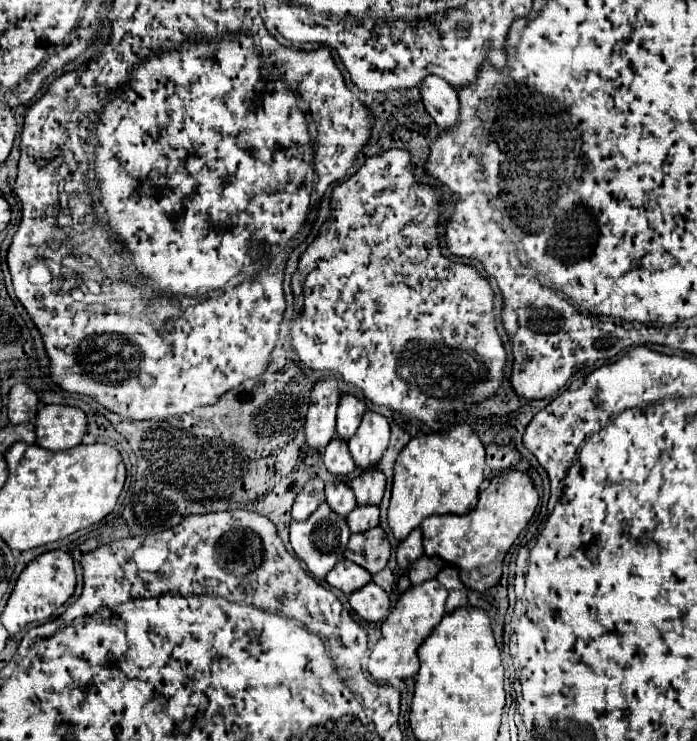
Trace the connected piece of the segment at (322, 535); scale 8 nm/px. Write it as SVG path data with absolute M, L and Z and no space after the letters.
M323 502L307 520L291 522L291 546L293 546L295 554L307 564L307 570L319 580L323 580L327 576L327 572L343 558L349 536L351 536L351 532L347 528L347 520L343 516L331 512L327 502Z

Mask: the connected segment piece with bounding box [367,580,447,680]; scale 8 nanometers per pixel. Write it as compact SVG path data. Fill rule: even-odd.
M427 580L417 586L409 586L407 592L401 594L395 608L383 620L381 638L373 646L367 658L367 670L375 680L391 680L391 678L413 678L419 670L417 648L419 644L433 632L435 624L441 622L445 614L447 590L437 580Z

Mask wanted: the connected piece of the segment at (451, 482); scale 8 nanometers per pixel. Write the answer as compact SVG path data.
M453 424L447 430L431 432L413 438L399 454L395 462L395 478L393 478L393 494L389 504L389 526L397 540L403 540L411 530L415 530L423 518L433 514L467 514L477 506L479 486L485 480L485 448L475 430L469 424Z

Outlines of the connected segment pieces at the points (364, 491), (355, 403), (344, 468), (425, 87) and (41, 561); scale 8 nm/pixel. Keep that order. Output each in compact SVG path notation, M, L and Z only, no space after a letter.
M377 468L361 472L351 480L351 488L359 504L379 504L385 492L385 474Z
M353 394L341 396L339 408L337 408L337 436L343 440L349 440L359 428L363 412L365 412L365 402L361 402L357 396Z
M333 436L331 444L327 444L327 448L323 452L323 462L325 462L327 470L337 476L349 476L351 472L355 472L355 462L351 460L347 442L339 440L337 436Z
M427 76L427 80L423 80L423 84L419 86L419 92L427 114L441 130L455 126L459 114L459 98L457 90L451 88L451 84L447 84L439 76Z
M49 550L37 556L33 562L25 566L25 570L19 574L15 582L15 588L1 614L3 626L7 628L9 634L17 634L27 624L45 622L59 606L63 606L73 596L73 590L75 590L75 568L69 552Z

